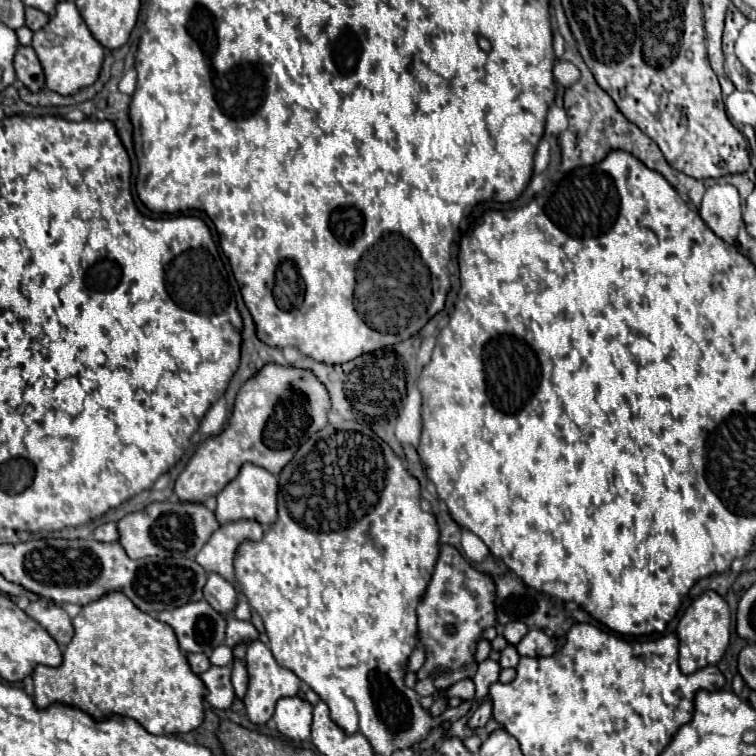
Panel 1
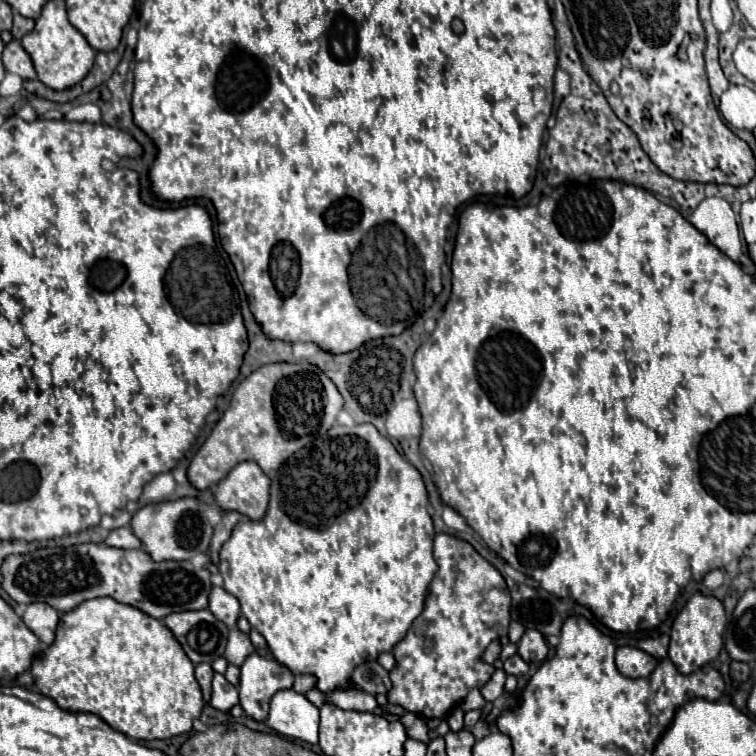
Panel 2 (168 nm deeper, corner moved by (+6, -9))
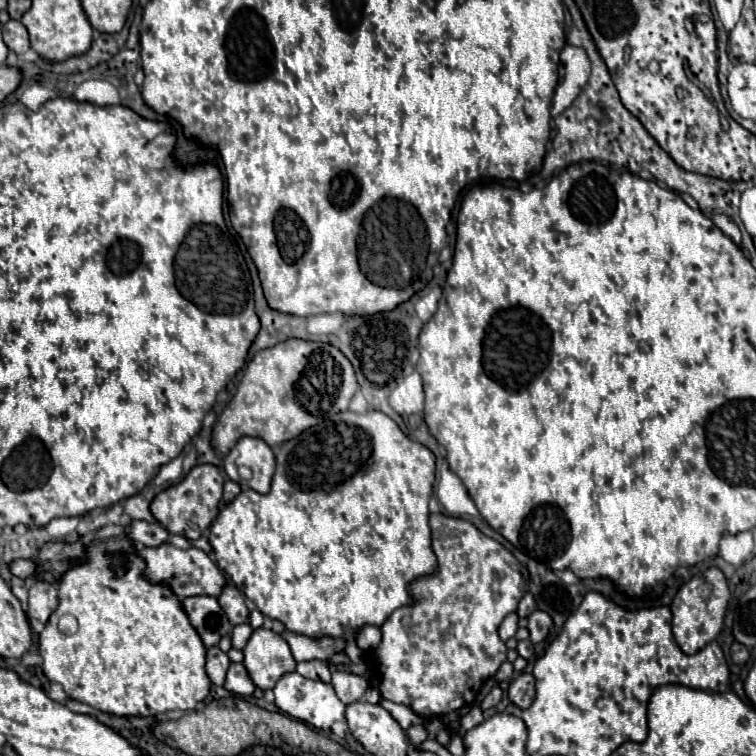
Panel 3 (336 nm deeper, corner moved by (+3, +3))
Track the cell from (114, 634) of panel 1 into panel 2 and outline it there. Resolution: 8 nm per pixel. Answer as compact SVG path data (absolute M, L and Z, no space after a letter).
M114 598L86 600L72 612L62 614L54 644L34 660L30 672L36 678L36 688L64 710L98 714L114 730L134 740L164 740L192 732L192 722L204 706L202 690L194 678L194 664L172 632L160 620Z

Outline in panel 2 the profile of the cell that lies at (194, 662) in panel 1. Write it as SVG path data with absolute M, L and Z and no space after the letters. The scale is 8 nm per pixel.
M196 664L196 680L202 688L202 694L204 694L204 700L208 702L210 700L210 682L212 682L212 676L214 676L214 670L210 664Z

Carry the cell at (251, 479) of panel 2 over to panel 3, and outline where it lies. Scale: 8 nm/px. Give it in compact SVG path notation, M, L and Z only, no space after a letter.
M243 436L227 452L227 456L223 460L225 474L235 482L241 482L239 472L237 472L239 466L247 466L253 472L253 478L247 480L245 486L253 488L259 494L269 492L271 480L275 474L275 456L273 456L273 450L269 448L269 444L265 444L265 440L253 438L253 436Z

